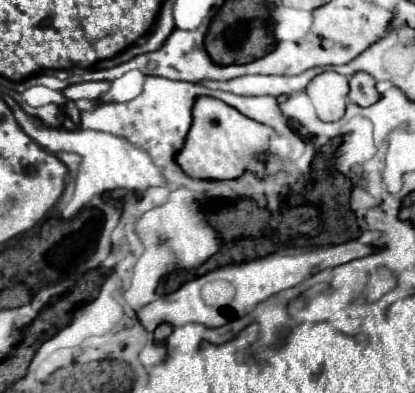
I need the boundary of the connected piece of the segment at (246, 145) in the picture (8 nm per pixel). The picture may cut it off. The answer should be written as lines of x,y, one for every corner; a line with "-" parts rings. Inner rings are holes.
201,97
193,107
193,125
177,155
177,163
189,177
195,179
235,179
247,169
263,175
265,167
257,161
257,155
267,153
269,135
269,127
241,115
227,103
213,97

